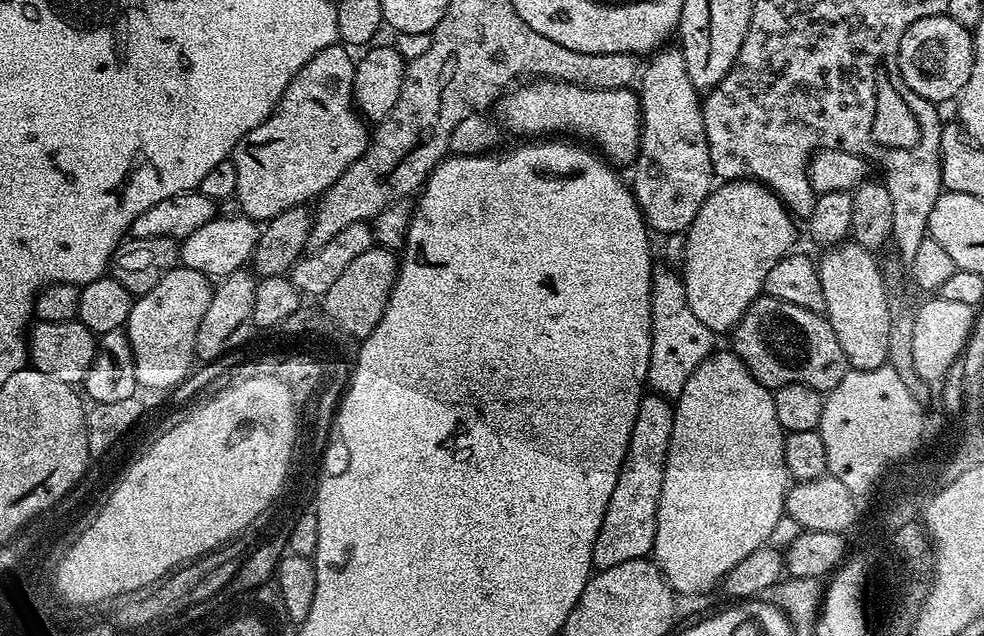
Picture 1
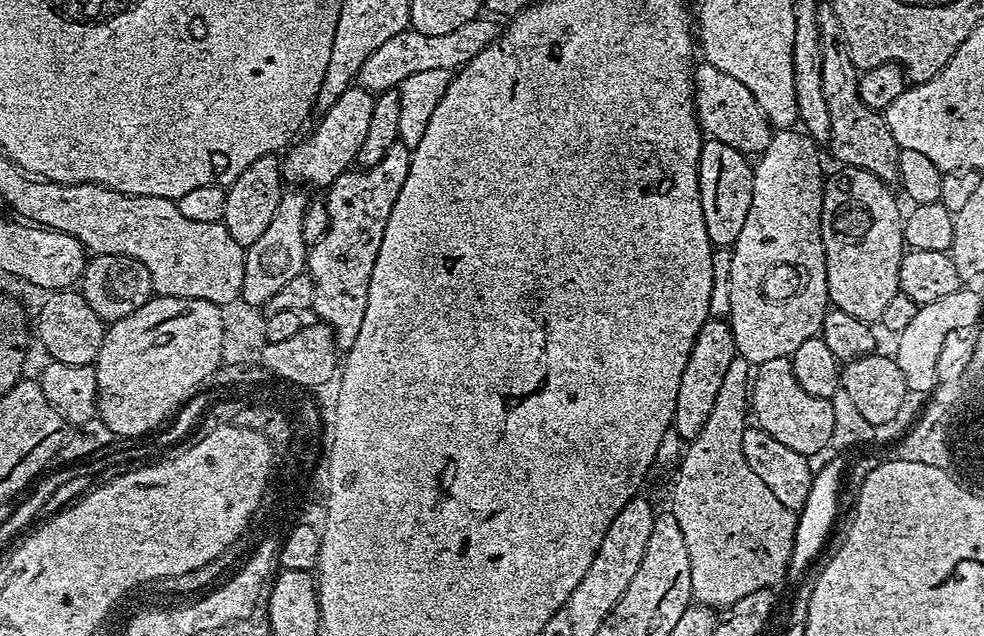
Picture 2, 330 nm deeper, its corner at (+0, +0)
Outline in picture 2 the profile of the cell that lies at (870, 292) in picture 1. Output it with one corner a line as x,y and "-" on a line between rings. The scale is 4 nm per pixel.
851,166
837,169
825,179
820,219
828,298
832,308
841,308
846,314
875,325
890,298
900,291
898,266
902,266
906,251
904,216
895,194
888,189
891,187
870,174
870,170

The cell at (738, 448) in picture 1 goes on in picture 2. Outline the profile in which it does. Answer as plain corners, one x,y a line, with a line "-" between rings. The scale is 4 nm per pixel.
780,130
775,133
766,146
764,152
759,153
752,169
754,178
754,198
750,202
750,214
746,214
746,223
742,226
742,234
738,234
738,242
732,244
732,261
730,262
730,310
726,320
731,325
733,340
736,343
735,355
749,361
752,366
762,362
770,362
770,358
791,358
794,350
806,342
806,338
819,333
824,315
830,311
828,298
828,283
826,282
826,254
822,246
822,230
820,219
822,218
822,198
824,197
824,182
826,171
820,165
820,152
816,141
814,141
804,130

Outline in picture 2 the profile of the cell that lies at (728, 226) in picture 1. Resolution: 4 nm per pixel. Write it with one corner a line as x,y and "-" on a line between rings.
721,319
709,320
699,331
694,346
687,358
686,369
682,370
682,379
678,382
678,398
674,406
671,428
680,435
681,441
689,442
698,438
706,418
714,407
721,387
724,372
728,369
736,353
731,325

